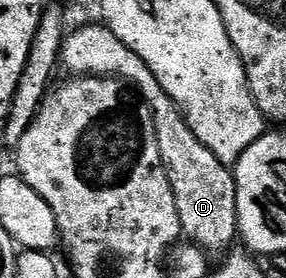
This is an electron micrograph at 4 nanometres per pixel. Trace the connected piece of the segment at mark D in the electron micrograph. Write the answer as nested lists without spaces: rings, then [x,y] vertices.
[[[87,24],[71,34],[63,41],[62,71],[71,72],[67,74],[75,78],[101,76],[135,84],[155,123],[157,150],[161,150],[161,158],[169,174],[169,186],[173,186],[182,235],[208,254],[226,253],[236,243],[239,230],[234,171],[222,164],[217,154],[213,154],[213,150],[209,150],[197,134],[193,134],[177,102],[173,102],[173,98],[165,92],[165,86],[157,82],[153,70],[149,70],[149,66],[145,66],[145,62],[141,62],[141,58],[137,58],[137,54],[133,54],[133,50],[129,50],[129,46],[125,46],[125,42],[121,42],[121,38],[117,38],[117,34],[113,34],[106,24]]]

